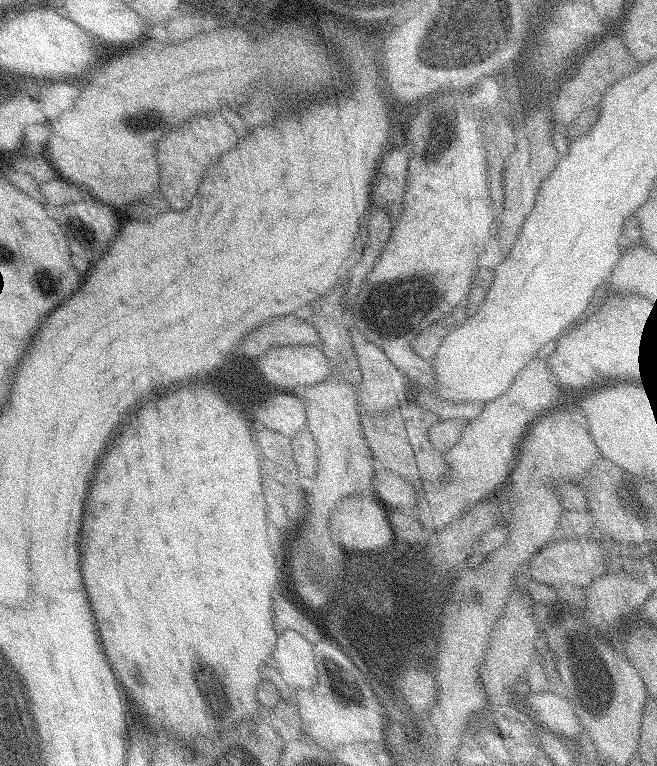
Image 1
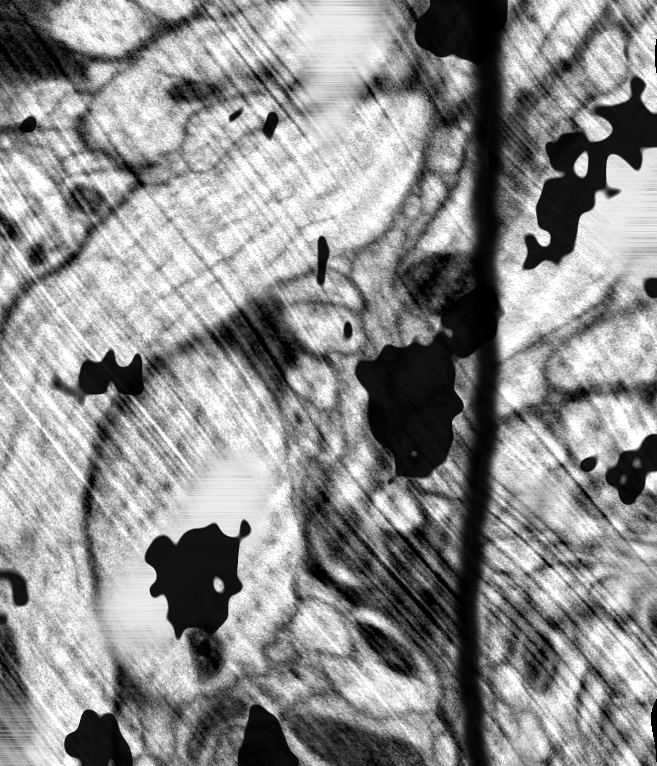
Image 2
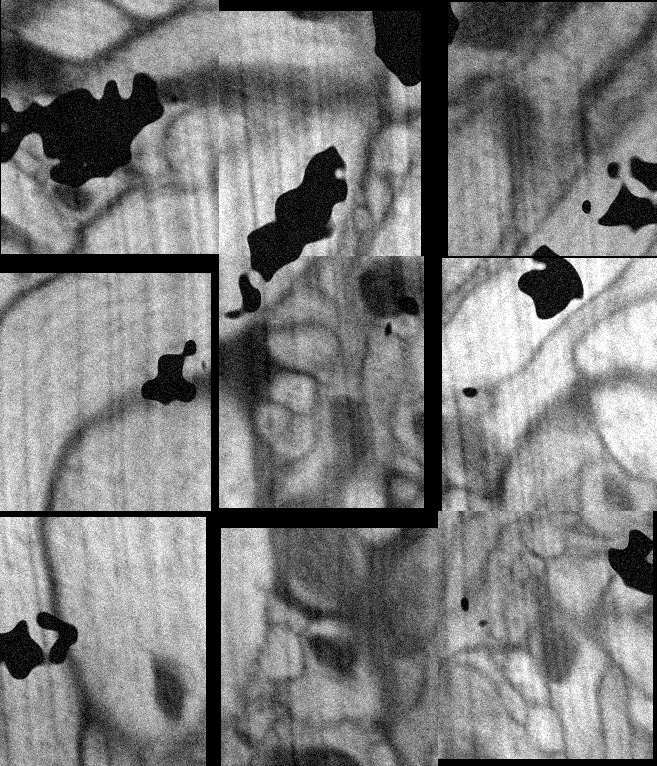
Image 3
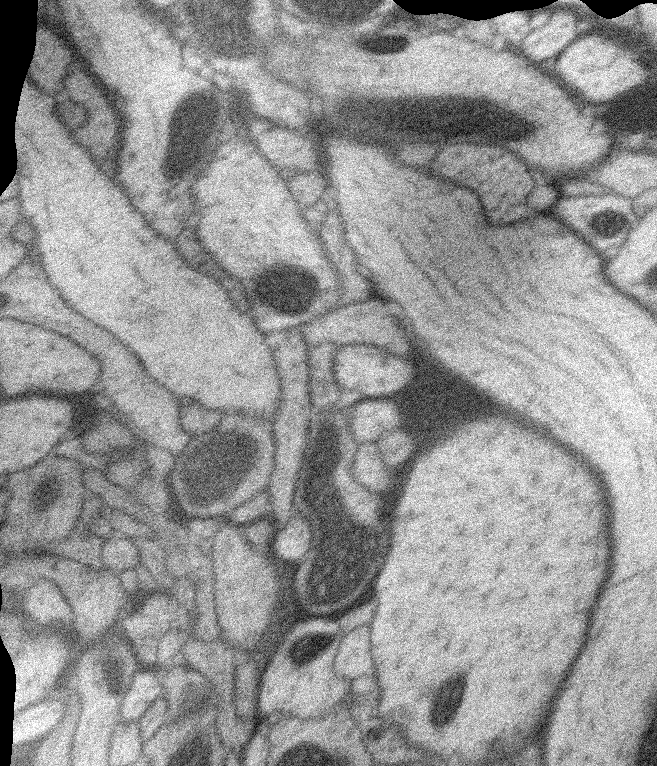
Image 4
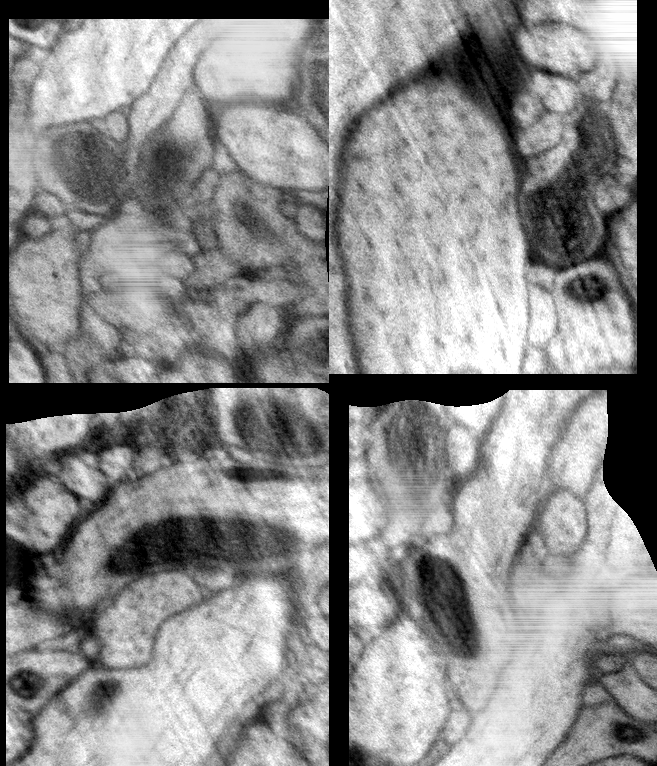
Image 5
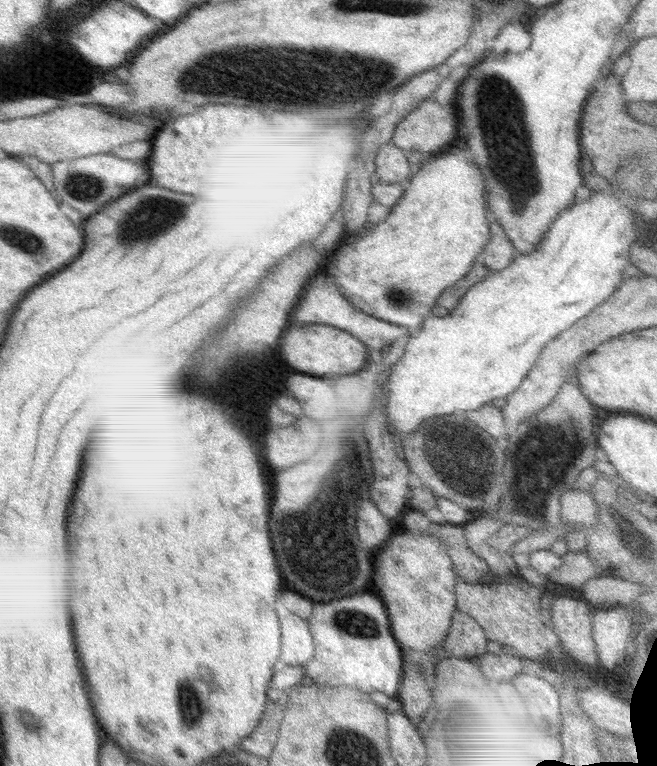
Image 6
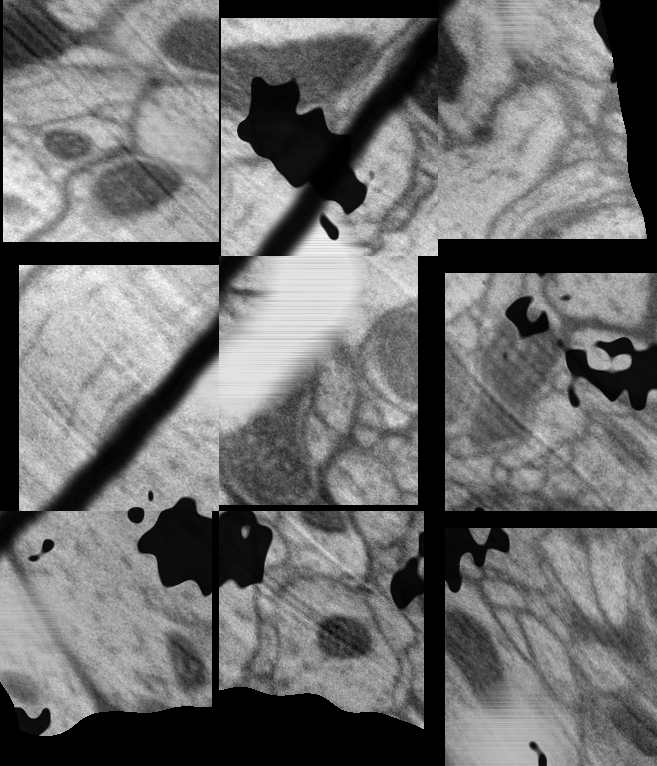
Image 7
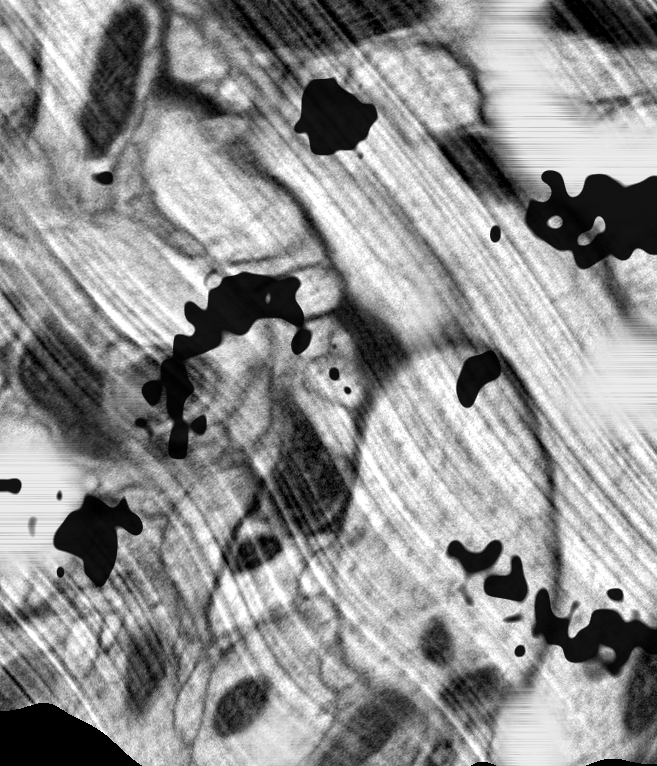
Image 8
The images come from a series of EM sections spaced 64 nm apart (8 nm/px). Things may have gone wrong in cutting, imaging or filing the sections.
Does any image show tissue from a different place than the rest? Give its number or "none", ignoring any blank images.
none

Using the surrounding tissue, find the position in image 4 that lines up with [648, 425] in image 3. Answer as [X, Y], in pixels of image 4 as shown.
[16, 423]

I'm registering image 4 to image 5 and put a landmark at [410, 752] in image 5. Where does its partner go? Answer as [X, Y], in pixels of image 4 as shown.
[242, 267]

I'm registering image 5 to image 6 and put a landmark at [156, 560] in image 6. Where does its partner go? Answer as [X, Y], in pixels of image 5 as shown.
[427, 261]

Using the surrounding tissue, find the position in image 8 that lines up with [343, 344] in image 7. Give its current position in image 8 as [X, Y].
[243, 371]

